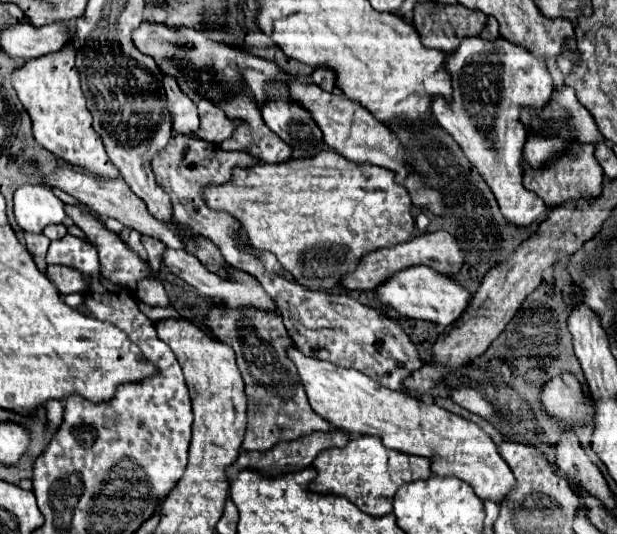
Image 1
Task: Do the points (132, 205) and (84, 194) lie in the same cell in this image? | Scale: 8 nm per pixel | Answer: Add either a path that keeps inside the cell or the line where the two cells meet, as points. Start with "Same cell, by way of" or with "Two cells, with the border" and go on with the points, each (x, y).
Same cell, by way of (110, 208)

